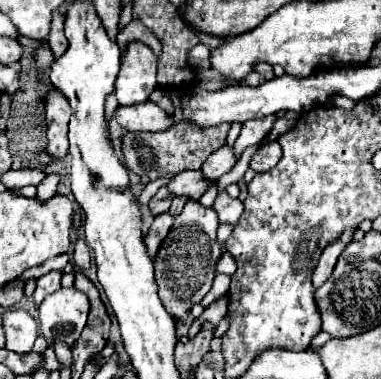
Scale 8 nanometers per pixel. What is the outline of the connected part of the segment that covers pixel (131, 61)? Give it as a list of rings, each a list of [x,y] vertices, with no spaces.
[[[130,41],[120,59],[120,73],[116,77],[118,103],[120,105],[138,105],[138,103],[148,101],[152,89],[156,87],[156,67],[158,67],[158,59],[148,45],[140,43],[140,41]]]

